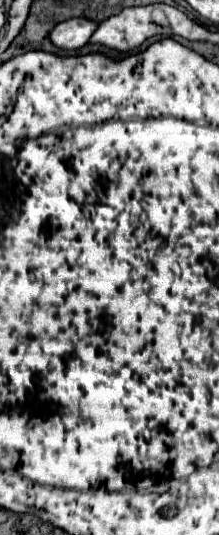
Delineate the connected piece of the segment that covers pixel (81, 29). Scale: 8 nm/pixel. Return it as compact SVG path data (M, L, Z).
M74 17L68 21L62 21L54 27L54 31L50 33L50 39L54 45L62 47L62 49L78 49L82 45L86 45L92 37L92 33L96 31L98 23L84 19L84 17Z

